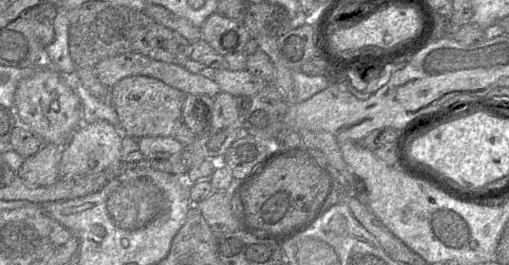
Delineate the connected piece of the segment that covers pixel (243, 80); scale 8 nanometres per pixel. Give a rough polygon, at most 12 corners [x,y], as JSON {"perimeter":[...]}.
{"perimeter":[[217,69],[221,92],[252,97],[267,85],[247,69]]}

